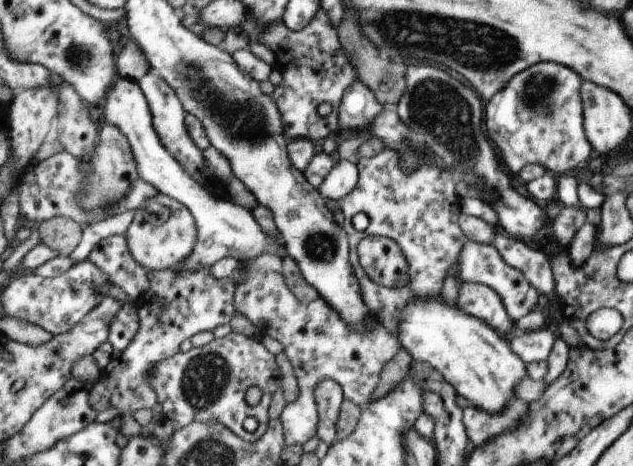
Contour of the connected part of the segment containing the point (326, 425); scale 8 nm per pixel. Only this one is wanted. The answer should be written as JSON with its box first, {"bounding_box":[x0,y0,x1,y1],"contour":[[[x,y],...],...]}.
{"bounding_box":[315,379,342,446],"contour":[[[330,379],[320,381],[315,389],[318,416],[318,431],[315,435],[328,446],[335,442],[335,423],[338,419],[338,407],[342,400],[340,385],[336,385]]]}

